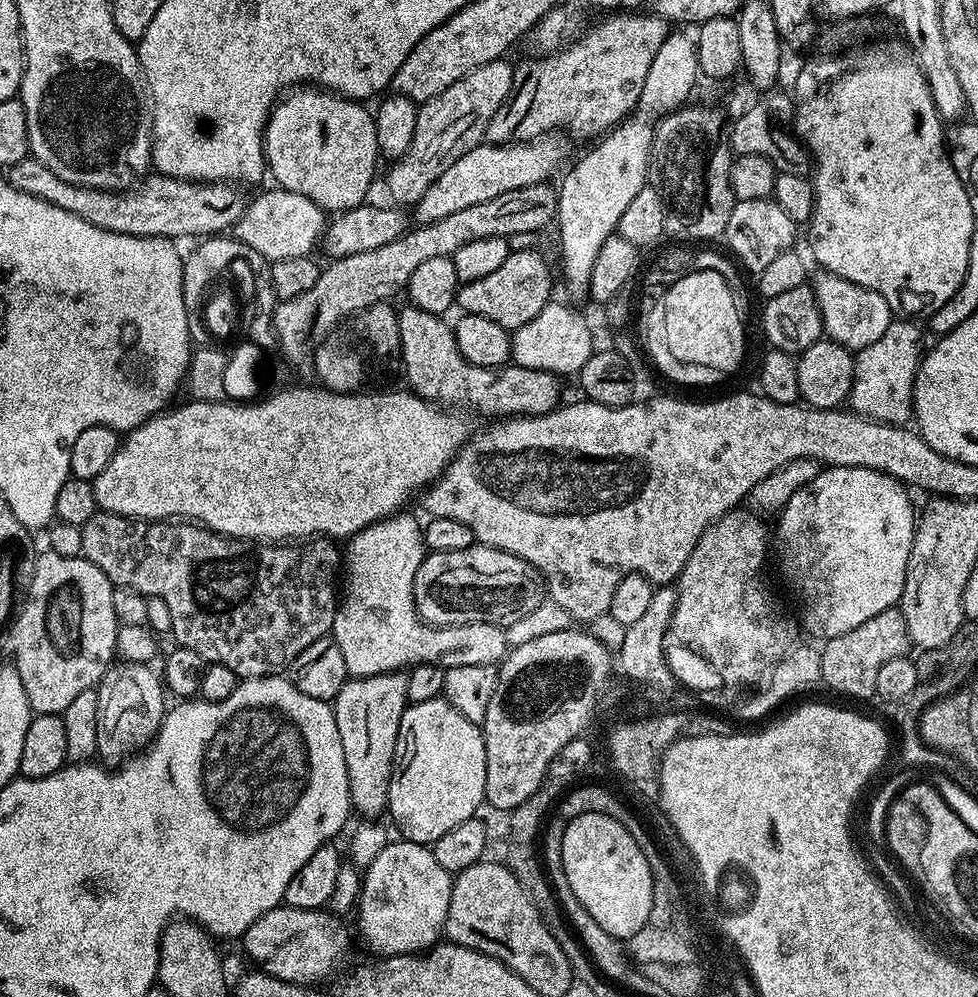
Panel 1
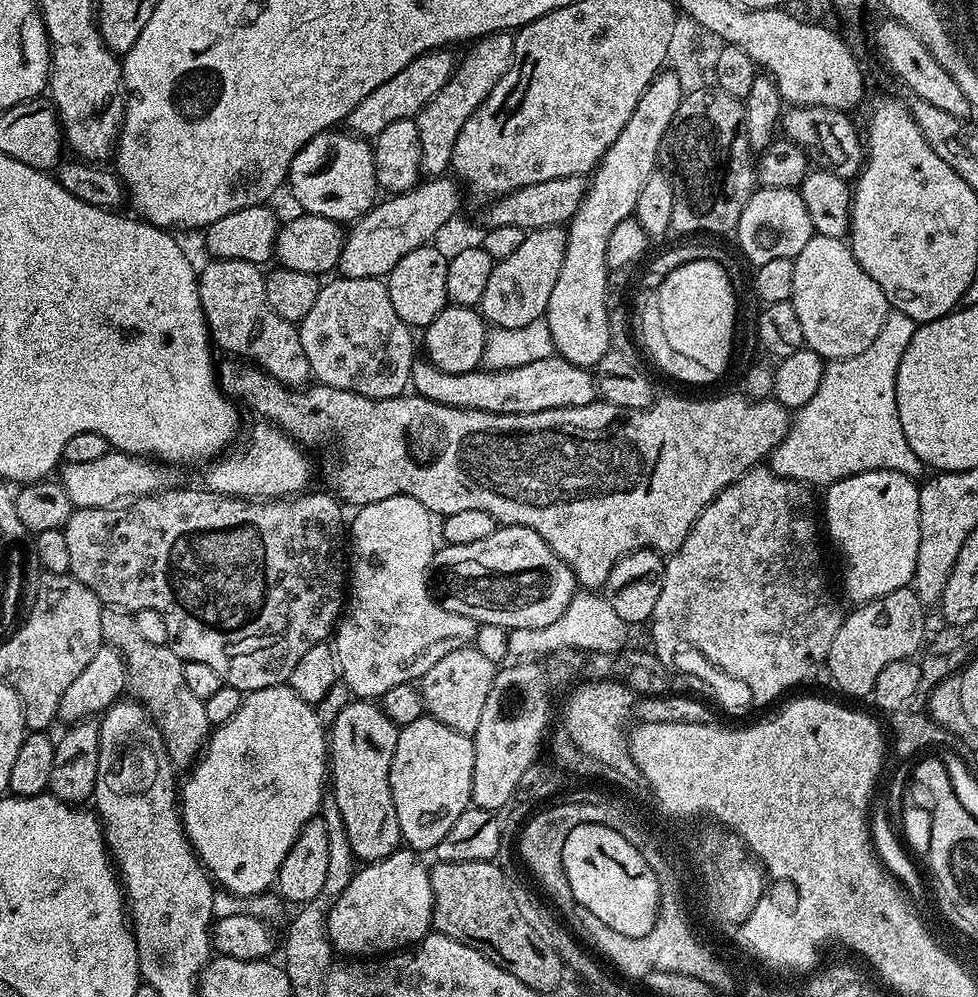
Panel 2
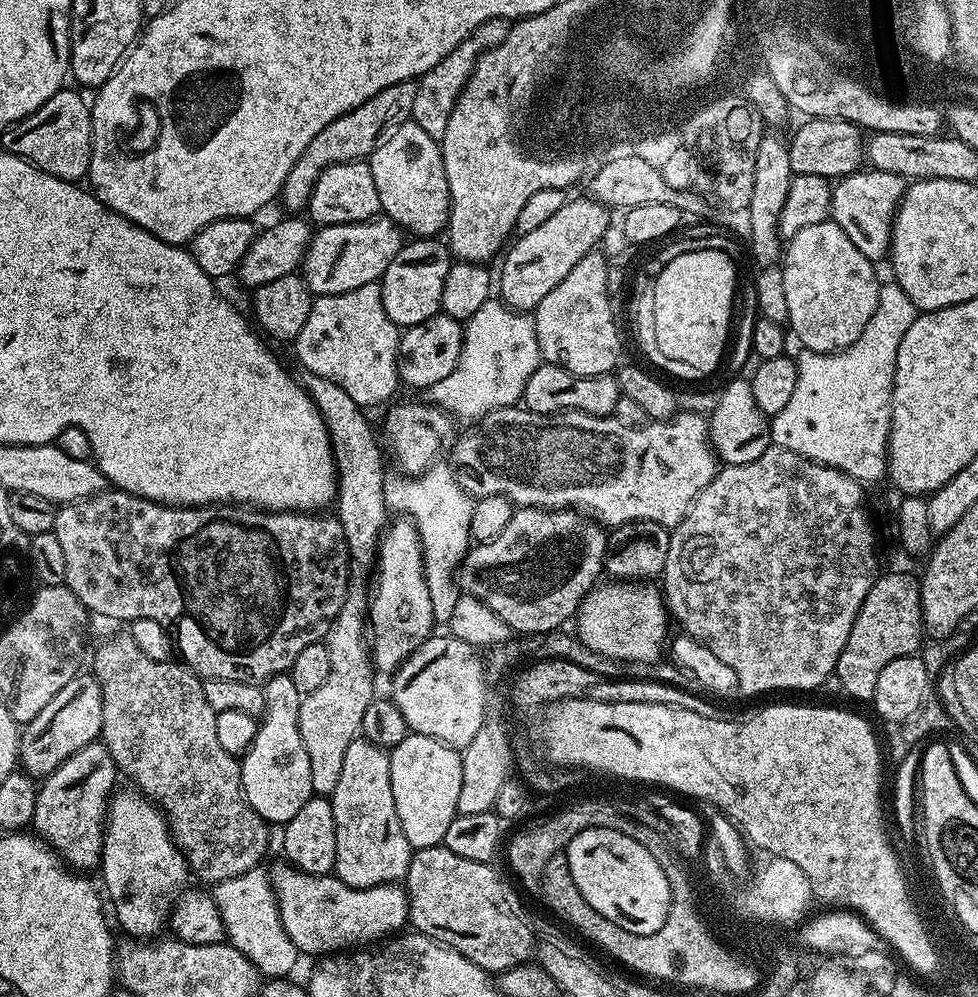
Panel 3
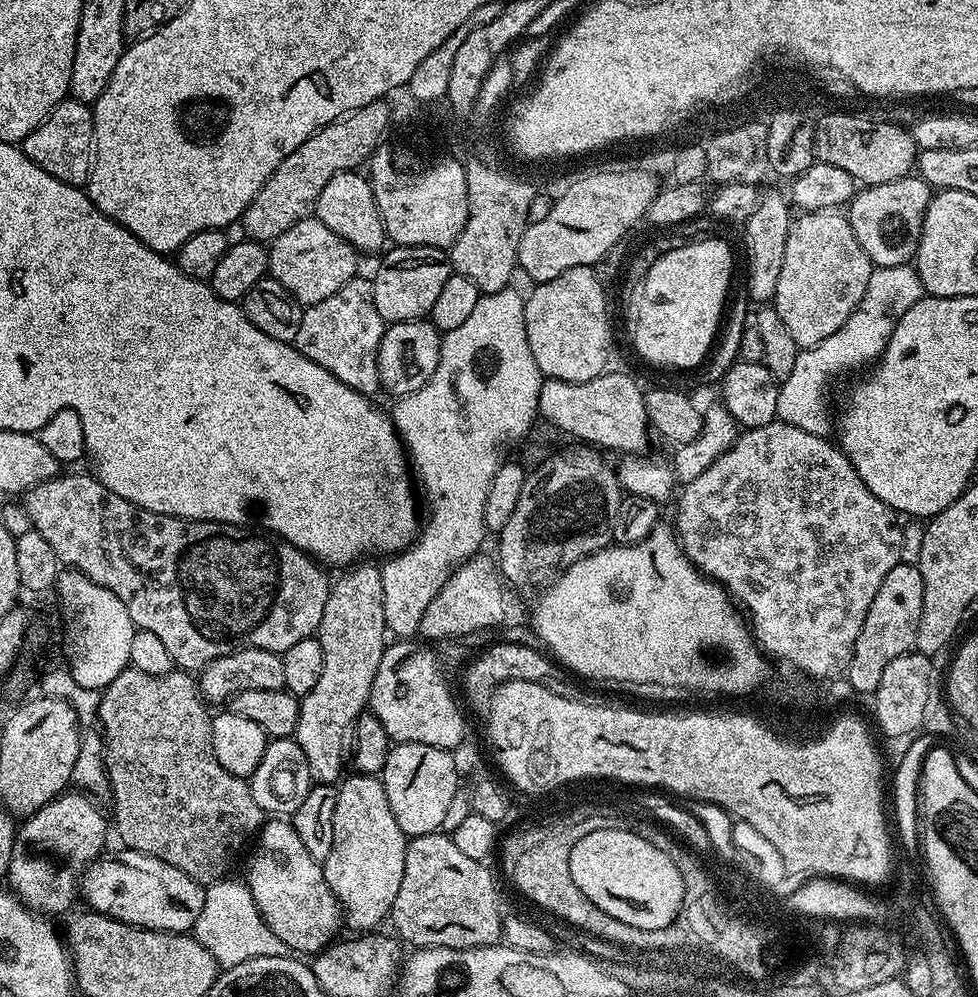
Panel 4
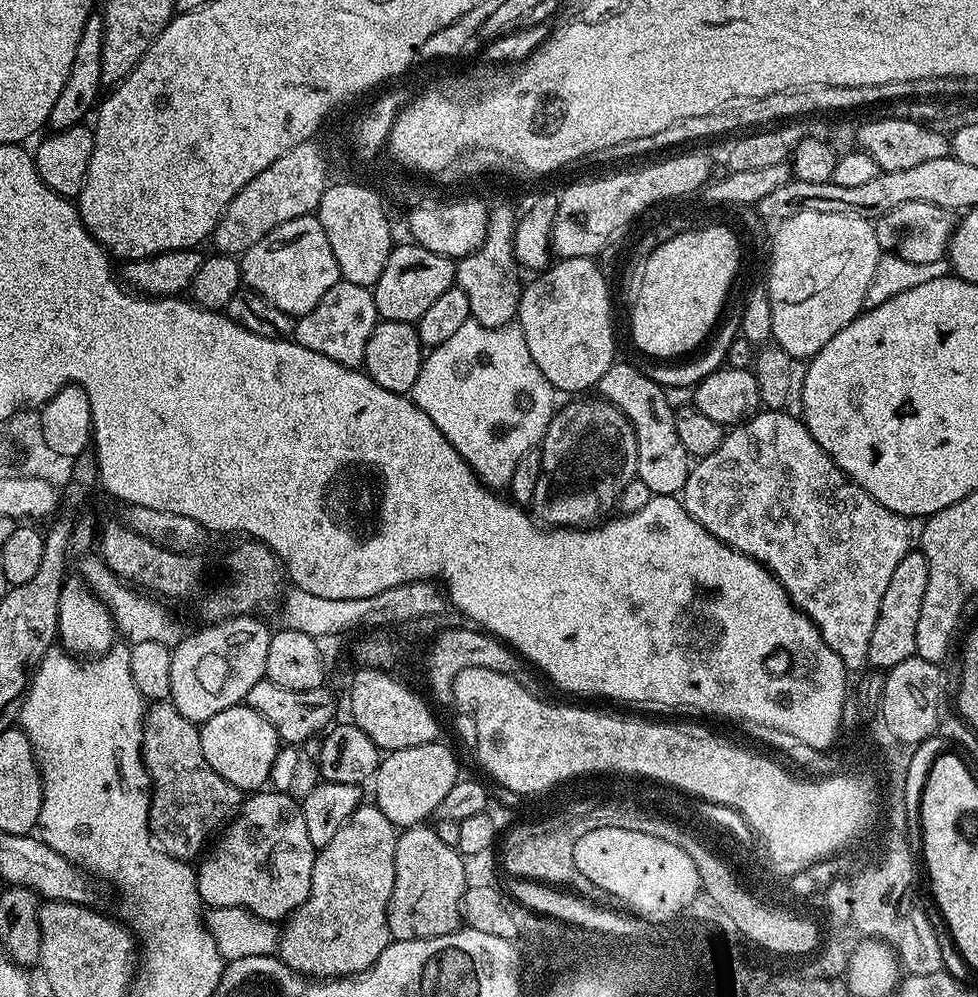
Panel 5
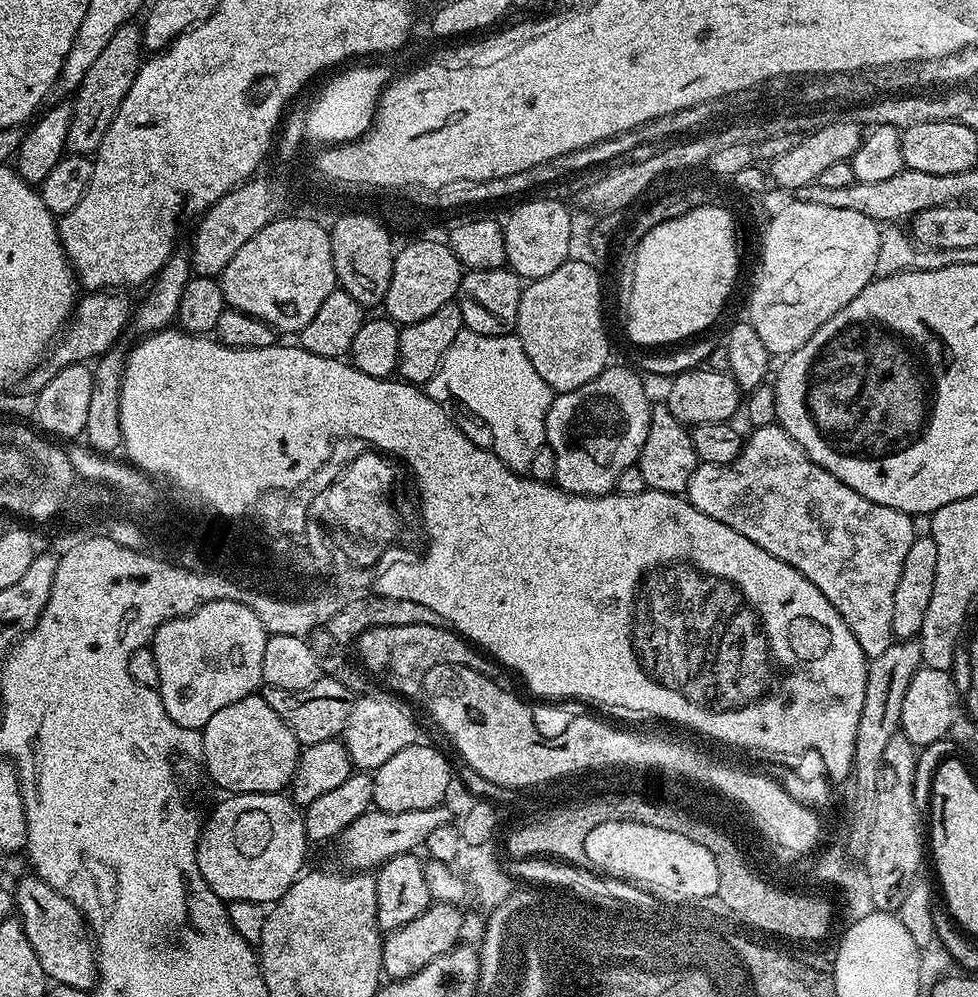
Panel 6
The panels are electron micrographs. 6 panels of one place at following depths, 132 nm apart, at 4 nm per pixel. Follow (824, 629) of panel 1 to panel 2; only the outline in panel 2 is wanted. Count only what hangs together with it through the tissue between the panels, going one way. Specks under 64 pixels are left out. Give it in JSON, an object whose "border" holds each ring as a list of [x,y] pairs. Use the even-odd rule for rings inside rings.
{"border":[[[874,470],[873,472],[859,472],[853,476],[847,476],[841,480],[827,485],[824,492],[824,512],[822,508],[822,528],[828,531],[834,547],[840,551],[840,560],[844,563],[844,592],[852,602],[867,602],[877,600],[880,596],[890,594],[894,590],[911,585],[912,576],[916,573],[916,559],[918,558],[918,546],[920,545],[920,489],[917,481],[906,474],[898,474],[890,470]]]}

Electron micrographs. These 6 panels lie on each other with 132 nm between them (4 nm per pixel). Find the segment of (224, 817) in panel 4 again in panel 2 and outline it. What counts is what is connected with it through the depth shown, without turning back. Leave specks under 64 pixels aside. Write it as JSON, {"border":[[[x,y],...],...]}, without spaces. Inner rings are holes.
{"border":[[[111,606],[101,607],[100,613],[104,639],[123,656],[124,667],[128,672],[127,687],[152,717],[156,729],[164,739],[168,757],[172,759],[173,765],[191,765],[199,757],[210,735],[210,725],[206,718],[204,701],[190,694],[182,678],[185,661],[176,657],[168,644],[146,642],[146,638],[142,638],[142,633],[138,630],[133,613]]]}

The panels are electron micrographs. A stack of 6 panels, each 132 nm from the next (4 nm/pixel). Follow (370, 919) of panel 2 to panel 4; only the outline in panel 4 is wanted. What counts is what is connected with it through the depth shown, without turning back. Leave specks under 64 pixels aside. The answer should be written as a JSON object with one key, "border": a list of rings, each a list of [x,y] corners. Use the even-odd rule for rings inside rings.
{"border":[[[272,818],[258,833],[256,853],[248,864],[246,883],[262,918],[286,944],[289,953],[319,954],[342,928],[342,913],[324,877],[324,866],[302,846],[296,828],[284,818]],[[260,840],[260,845],[259,844]],[[257,847],[257,848],[256,848]]]}

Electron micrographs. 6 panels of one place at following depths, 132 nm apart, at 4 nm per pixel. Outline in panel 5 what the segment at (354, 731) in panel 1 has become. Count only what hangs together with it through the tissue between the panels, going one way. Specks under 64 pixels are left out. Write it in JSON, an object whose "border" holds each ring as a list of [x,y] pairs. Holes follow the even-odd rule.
{"border":[[[364,802],[361,803],[359,808],[354,810],[354,814],[344,823],[342,830],[338,830],[338,834],[334,834],[334,838],[330,838],[330,842],[326,842],[326,846],[316,852],[316,861],[314,862],[314,870],[312,871],[312,878],[310,880],[310,894],[306,898],[306,902],[296,909],[291,916],[287,917],[282,931],[279,933],[278,955],[286,966],[290,966],[302,976],[343,978],[361,975],[372,968],[374,962],[378,962],[382,950],[386,950],[386,946],[392,940],[390,926],[388,925],[388,903],[390,902],[390,894],[394,890],[395,844],[397,835],[398,829],[396,825],[390,822],[390,818],[386,818],[386,814],[382,814],[380,807],[375,802]]]}

